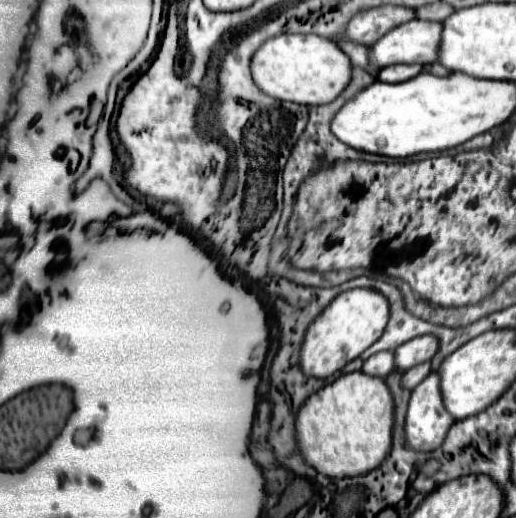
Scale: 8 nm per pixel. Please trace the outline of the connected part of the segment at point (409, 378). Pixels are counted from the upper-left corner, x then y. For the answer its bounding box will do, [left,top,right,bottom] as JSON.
[402,361,432,389]

